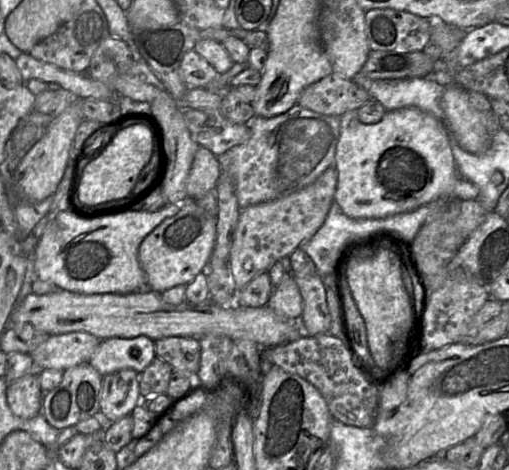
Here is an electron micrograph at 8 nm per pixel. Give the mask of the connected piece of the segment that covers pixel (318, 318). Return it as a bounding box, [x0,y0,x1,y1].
[294,276,331,336]

